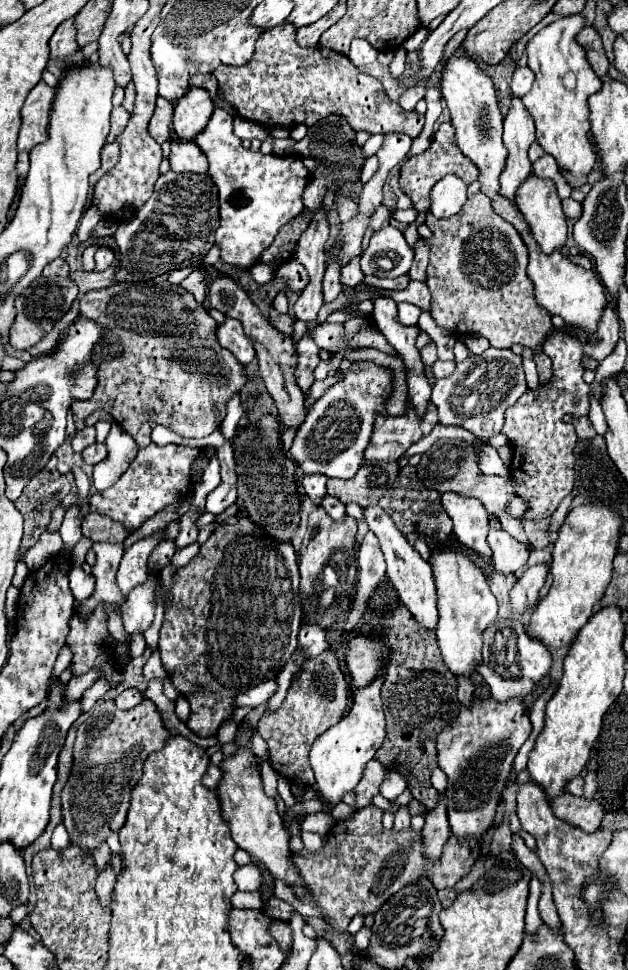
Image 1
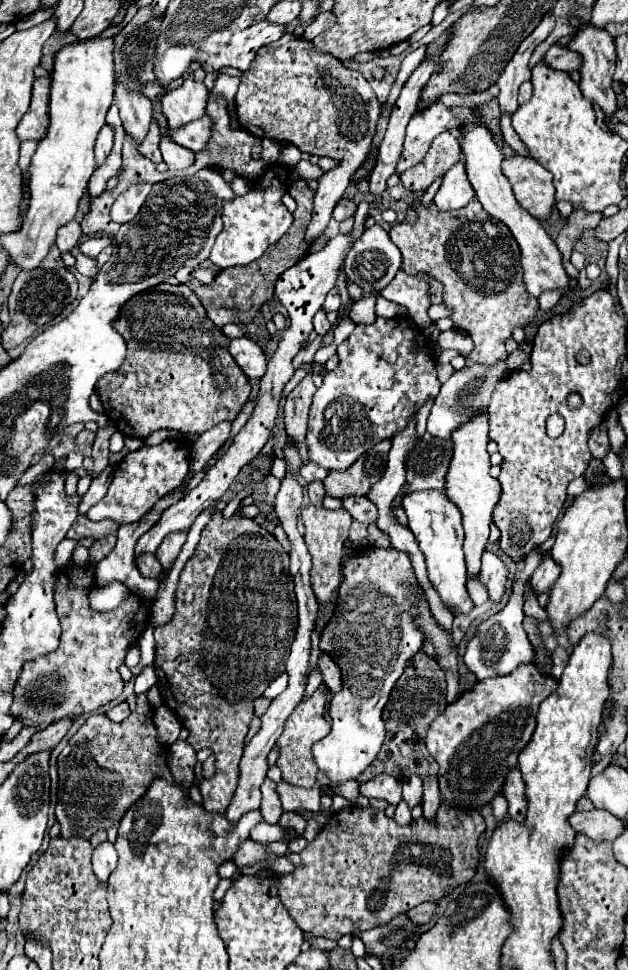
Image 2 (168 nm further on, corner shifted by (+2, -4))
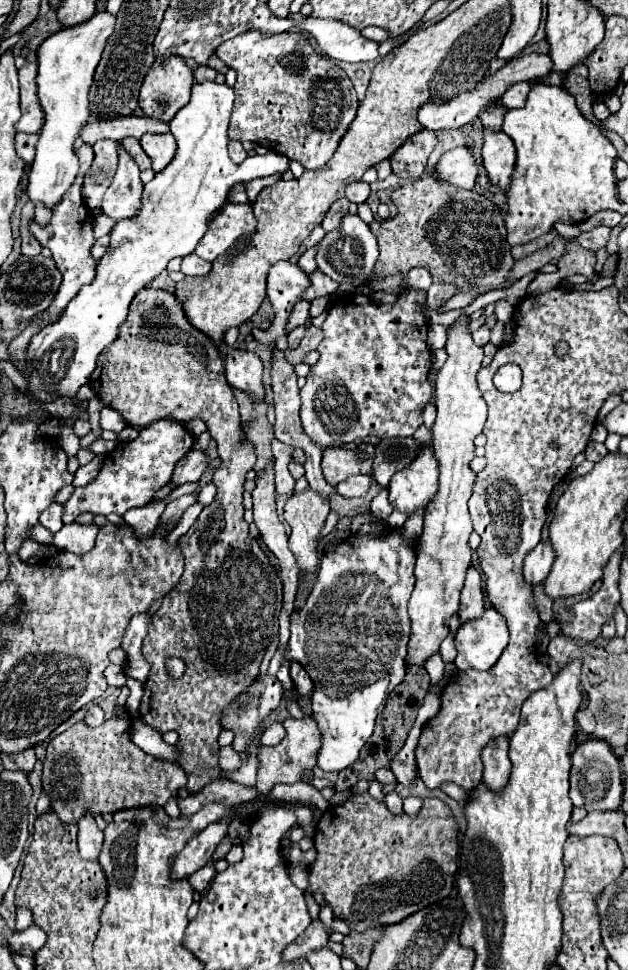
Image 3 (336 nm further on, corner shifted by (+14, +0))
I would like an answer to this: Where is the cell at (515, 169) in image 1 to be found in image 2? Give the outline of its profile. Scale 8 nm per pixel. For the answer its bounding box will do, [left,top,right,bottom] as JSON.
[498,12,554,112]

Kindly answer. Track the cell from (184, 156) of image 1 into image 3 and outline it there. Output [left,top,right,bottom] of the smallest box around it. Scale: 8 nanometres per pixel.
[140,134,176,172]

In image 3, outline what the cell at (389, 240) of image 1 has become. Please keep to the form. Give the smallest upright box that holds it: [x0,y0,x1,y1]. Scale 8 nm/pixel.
[316,214,378,288]

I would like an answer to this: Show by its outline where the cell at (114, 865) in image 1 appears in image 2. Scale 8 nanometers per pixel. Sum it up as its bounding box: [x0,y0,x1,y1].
[92,842,118,882]

